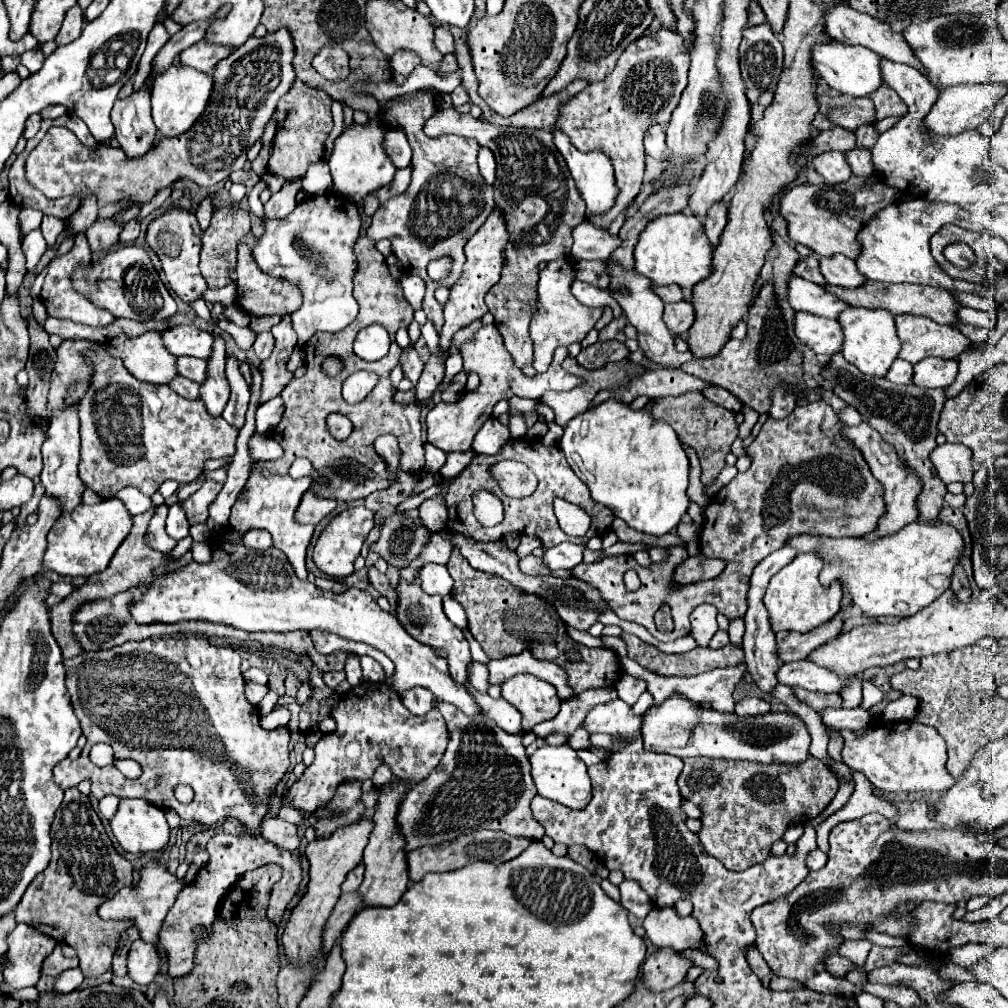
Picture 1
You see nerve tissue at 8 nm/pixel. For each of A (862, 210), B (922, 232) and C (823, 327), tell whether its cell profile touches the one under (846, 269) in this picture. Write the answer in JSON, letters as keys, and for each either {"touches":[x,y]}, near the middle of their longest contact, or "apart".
{"A":{"touches":[837,253]},"B":{"touches":[859,271]},"C":"apart"}

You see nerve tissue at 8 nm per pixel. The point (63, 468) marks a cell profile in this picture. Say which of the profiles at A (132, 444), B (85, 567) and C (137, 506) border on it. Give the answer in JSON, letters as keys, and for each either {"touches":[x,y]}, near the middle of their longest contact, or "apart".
{"A":{"touches":[79,430]},"B":{"touches":[72,511]},"C":"apart"}

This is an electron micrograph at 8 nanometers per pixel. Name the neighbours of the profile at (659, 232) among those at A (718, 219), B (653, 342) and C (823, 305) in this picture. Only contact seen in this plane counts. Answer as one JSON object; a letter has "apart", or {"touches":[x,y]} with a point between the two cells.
{"A":{"touches":[707,236]},"B":{"touches":[644,276]},"C":"apart"}

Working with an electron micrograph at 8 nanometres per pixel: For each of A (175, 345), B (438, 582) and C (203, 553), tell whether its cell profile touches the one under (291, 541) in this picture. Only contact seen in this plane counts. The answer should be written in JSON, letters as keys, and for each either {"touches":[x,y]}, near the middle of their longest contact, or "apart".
{"A":"apart","B":"apart","C":"apart"}

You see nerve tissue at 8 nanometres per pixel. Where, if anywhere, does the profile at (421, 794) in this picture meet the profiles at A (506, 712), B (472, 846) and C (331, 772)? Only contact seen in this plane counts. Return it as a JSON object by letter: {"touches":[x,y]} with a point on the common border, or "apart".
{"A":{"touches":[500,726]},"B":{"touches":[471,833]},"C":{"touches":[445,748]}}

